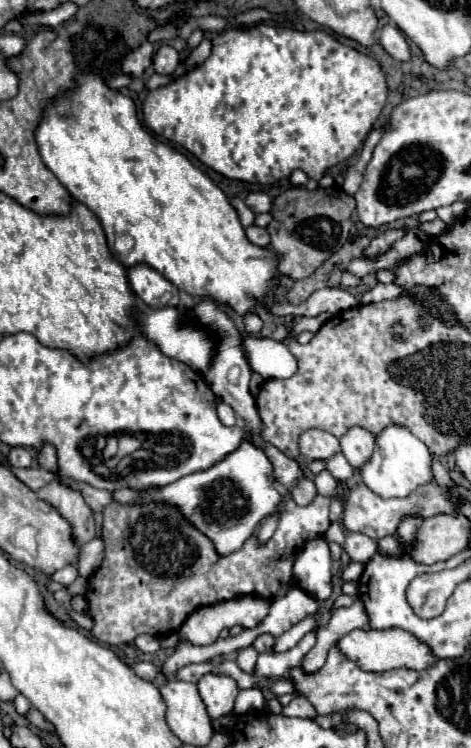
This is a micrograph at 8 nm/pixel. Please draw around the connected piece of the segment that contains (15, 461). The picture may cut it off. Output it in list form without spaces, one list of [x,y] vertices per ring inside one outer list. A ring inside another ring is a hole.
[[[12,448],[8,454],[8,460],[14,468],[30,468],[32,466],[32,454],[26,448]]]

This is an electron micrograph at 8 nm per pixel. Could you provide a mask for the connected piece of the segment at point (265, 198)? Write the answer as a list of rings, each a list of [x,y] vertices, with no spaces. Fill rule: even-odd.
[[[252,192],[252,194],[246,196],[246,204],[254,214],[262,214],[262,212],[270,210],[272,200],[270,200],[270,196],[266,192]]]

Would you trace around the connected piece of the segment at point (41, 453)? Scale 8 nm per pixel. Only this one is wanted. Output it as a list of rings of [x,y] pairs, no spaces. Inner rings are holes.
[[[46,444],[42,450],[38,450],[38,462],[50,472],[58,472],[56,470],[56,450],[50,444]]]

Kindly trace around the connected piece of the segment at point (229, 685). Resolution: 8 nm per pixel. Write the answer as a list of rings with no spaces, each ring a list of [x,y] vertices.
[[[208,672],[200,678],[198,690],[210,718],[220,718],[232,712],[234,700],[238,696],[238,686],[230,676]]]

